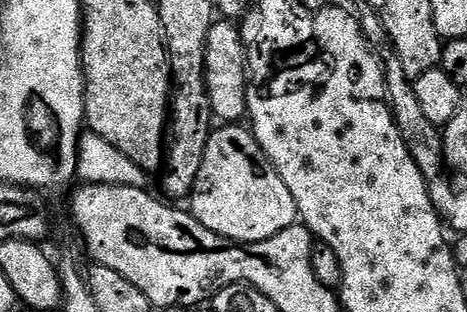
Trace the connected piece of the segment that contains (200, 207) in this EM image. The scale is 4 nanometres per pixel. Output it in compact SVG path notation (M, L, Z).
M221 125L209 136L192 203L191 213L203 226L236 243L267 241L299 219L291 189L245 125Z

